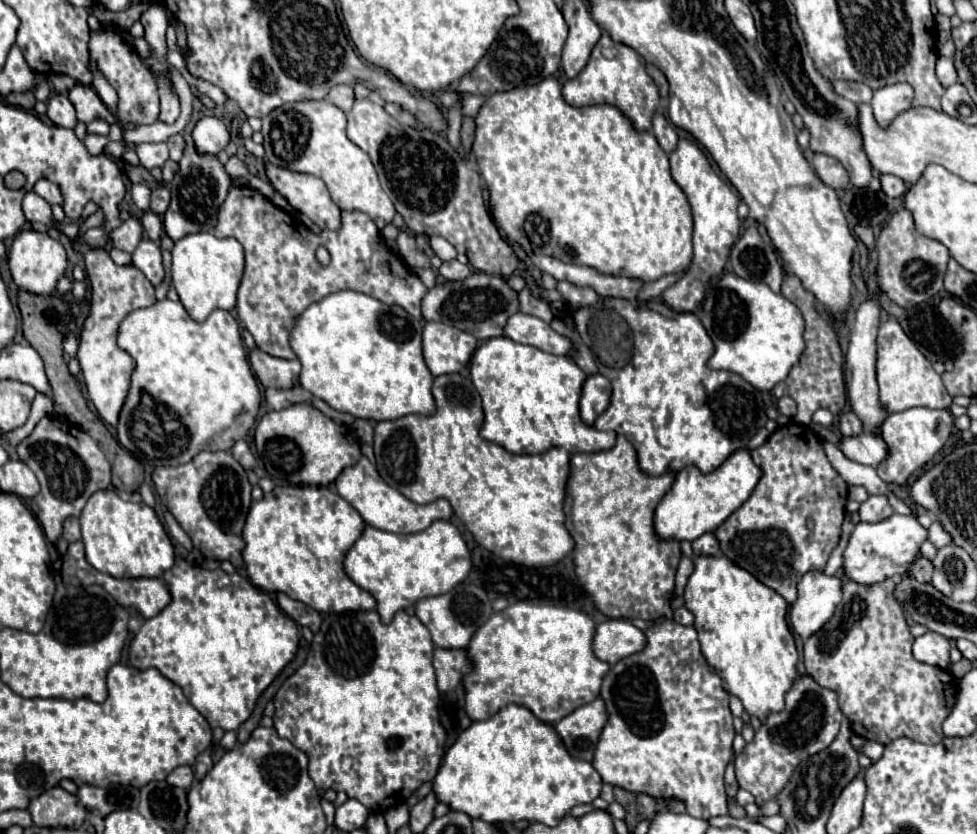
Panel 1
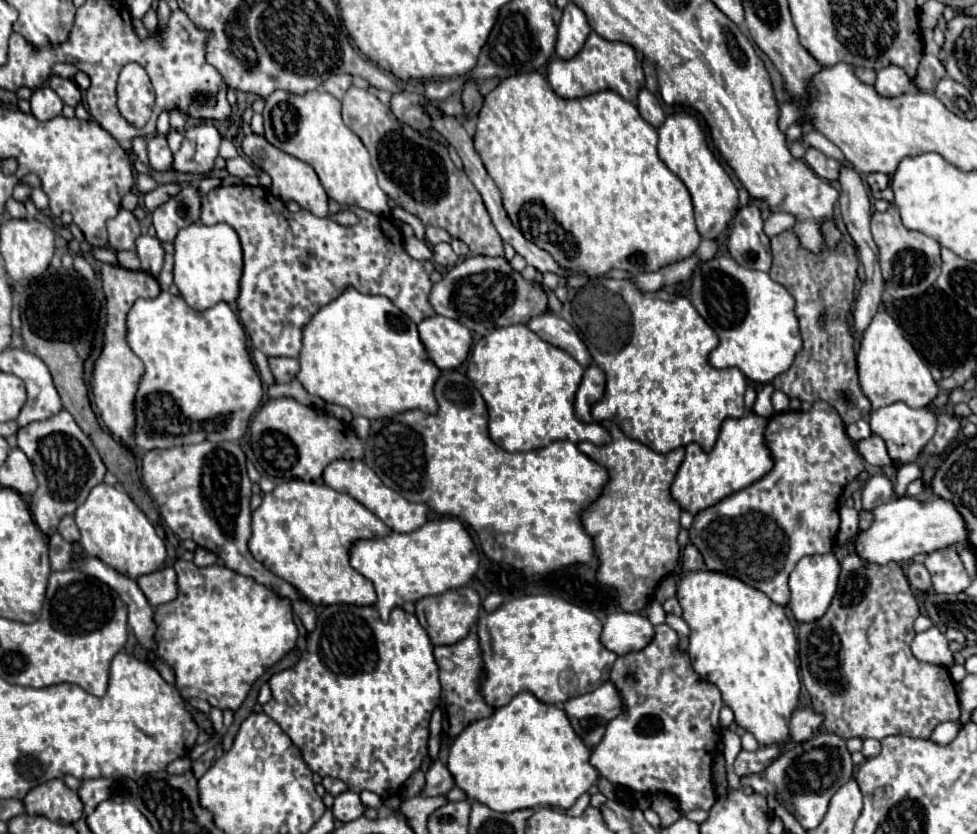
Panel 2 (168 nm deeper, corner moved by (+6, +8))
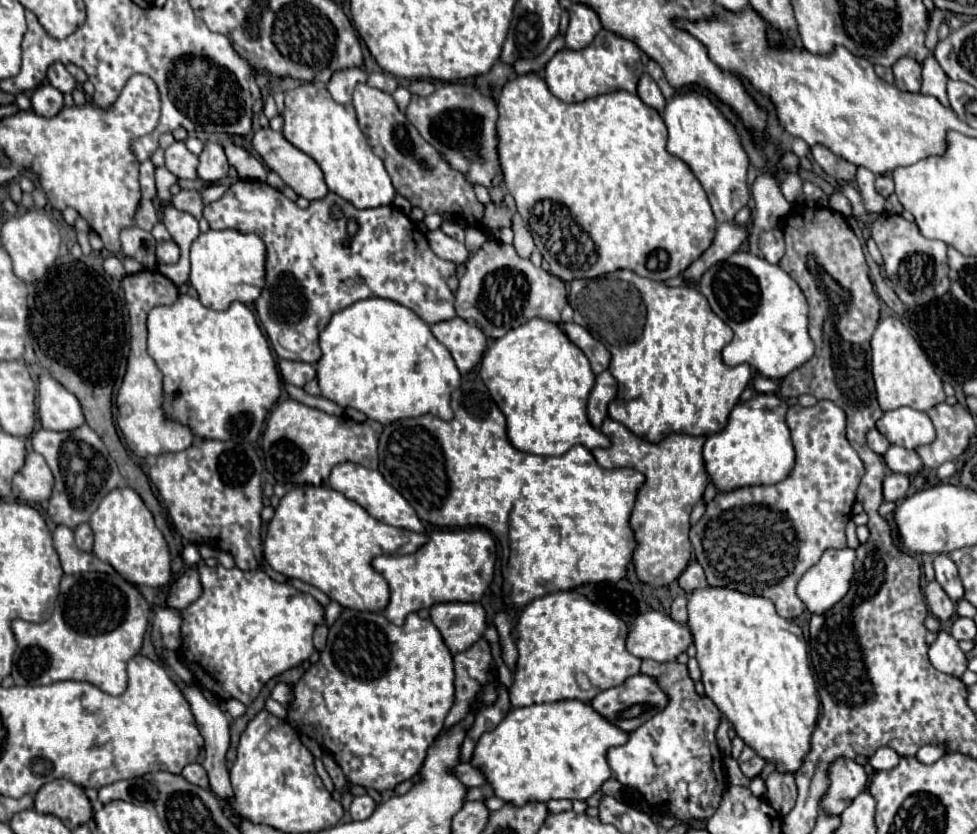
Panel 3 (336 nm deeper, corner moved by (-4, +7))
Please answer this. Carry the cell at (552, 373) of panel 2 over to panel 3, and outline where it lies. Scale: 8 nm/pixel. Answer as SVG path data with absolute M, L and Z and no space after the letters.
M534 317L518 329L512 329L504 337L496 339L484 353L480 377L500 411L506 415L508 439L516 449L532 455L564 455L578 443L582 443L586 449L610 447L610 439L594 429L586 417L586 401L594 387L596 375L592 373L582 349L566 337L558 323Z

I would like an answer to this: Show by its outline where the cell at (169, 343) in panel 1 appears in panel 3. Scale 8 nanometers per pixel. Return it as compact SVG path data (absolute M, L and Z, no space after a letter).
M180 295L174 305L154 307L148 313L148 355L164 375L164 413L188 425L204 439L254 443L268 411L280 397L280 377L274 355L254 313L244 303L232 303L228 311L214 311L204 307L196 297Z

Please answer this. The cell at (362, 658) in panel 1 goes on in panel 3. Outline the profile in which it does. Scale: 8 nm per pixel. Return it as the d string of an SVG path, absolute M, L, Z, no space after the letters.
M344 609L340 619L330 627L320 661L302 675L292 687L292 693L294 703L288 711L290 725L330 751L348 781L388 793L420 771L428 747L444 729L444 719L454 705L454 661L430 619L420 619L416 613L410 613L406 623L396 627L382 613Z

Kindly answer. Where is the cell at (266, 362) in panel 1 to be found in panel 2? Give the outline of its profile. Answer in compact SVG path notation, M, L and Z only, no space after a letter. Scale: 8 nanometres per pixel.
M268 358L268 364L278 384L288 384L288 380L292 380L300 368L298 358Z

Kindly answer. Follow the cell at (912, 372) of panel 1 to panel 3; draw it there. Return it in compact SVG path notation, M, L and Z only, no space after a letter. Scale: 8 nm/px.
M886 317L878 323L872 337L872 377L882 411L902 405L908 405L916 411L928 411L946 399L940 375L913 332L907 328L898 317Z

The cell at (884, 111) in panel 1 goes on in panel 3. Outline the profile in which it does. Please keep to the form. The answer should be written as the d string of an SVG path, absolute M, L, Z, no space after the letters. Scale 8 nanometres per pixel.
M900 57L894 67L894 77L896 77L896 87L902 89L902 91L912 91L912 93L918 93L920 91L920 73L922 73L922 65L912 59L912 57Z

